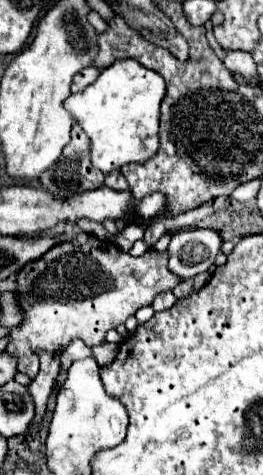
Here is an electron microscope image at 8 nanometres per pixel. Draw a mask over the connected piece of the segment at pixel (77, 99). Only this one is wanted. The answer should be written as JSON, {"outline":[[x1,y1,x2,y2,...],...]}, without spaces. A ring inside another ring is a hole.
{"outline":[[126,58,104,68,94,84,90,84,84,92,72,94,64,106,72,120,76,120,92,140,92,164,104,174,110,174,128,162,146,162,156,154,160,102,164,94,166,84,158,72]]}

